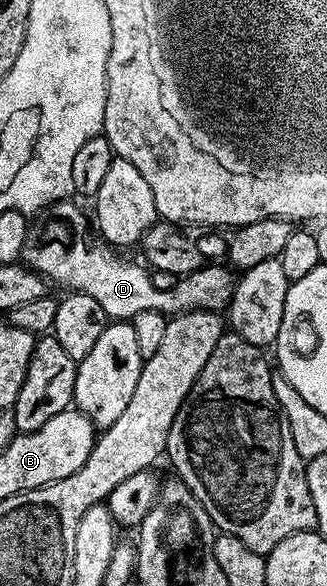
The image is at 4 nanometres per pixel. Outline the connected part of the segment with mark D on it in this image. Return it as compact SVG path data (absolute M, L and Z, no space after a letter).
M73 201L52 203L51 206L45 207L32 216L31 223L35 229L29 230L27 241L23 241L23 249L21 250L21 259L24 266L31 268L39 275L44 275L46 280L53 282L54 279L55 282L62 283L63 286L69 287L65 289L70 292L95 297L95 301L99 301L99 305L103 305L106 316L110 320L129 321L132 320L133 316L148 311L163 313L166 317L182 315L185 311L215 311L221 313L228 308L233 296L235 275L232 275L234 272L228 266L225 266L225 268L204 265L198 271L180 276L177 283L171 285L171 289L155 289L152 274L141 263L142 268L137 263L128 263L127 260L120 259L117 256L120 254L104 239L95 234L94 228L91 226L90 216L88 219L73 204Z

